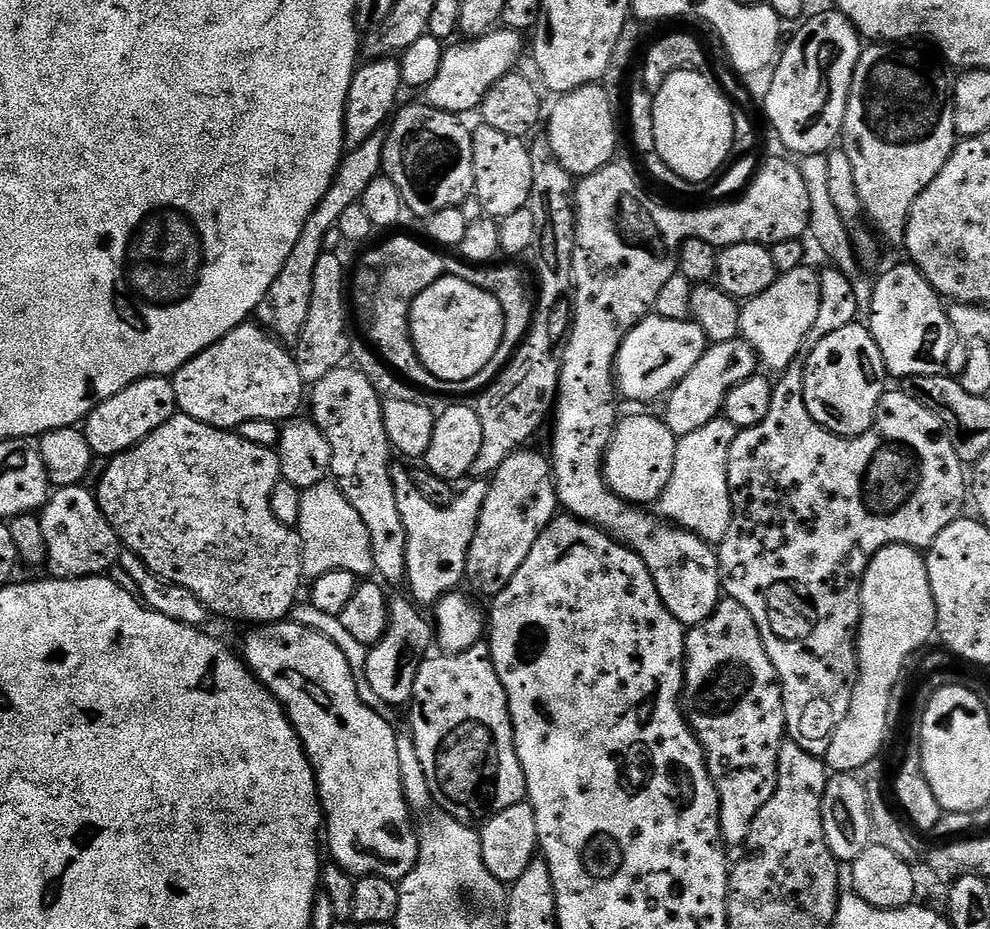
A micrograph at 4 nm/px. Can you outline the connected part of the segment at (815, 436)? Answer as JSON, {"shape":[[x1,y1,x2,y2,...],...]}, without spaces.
{"shape":[[796,359,785,372,779,373,778,379,775,381,772,389,772,401,770,402,770,414,758,426,753,428,745,428,737,431,734,442,730,446,730,458,728,459,728,485,730,486,730,494,732,495,732,521,730,522,730,530,726,530,726,538,718,545,718,555,720,558,720,586,723,595,727,599,734,602,742,602,742,606,746,606,746,610,750,610,750,618,754,618,754,622,758,626,758,634,762,638,762,642,766,646,766,654,770,654,770,662,776,671,776,679,780,686,780,693,784,699,784,727,786,729,787,739,792,740,798,746,802,746,802,750,806,750,810,754,821,758,828,755,828,739,834,734,834,730,838,730,838,722,842,722,842,718,846,718,846,714,850,710,850,698,852,691,856,685,856,674,858,665,856,662,856,633,860,631,860,587,864,581,866,570,870,566,870,562,874,558,874,554,878,554,878,550,882,550,887,544,905,544,917,550,926,550,934,542,934,538,938,538,938,534,942,534,942,530,946,530,946,526,950,526,950,522,961,519,964,508,964,499,967,501,970,496,970,480,964,471,966,465,964,461,958,458,958,454,954,450,954,446,950,442,947,432,944,431,944,424,930,410,926,410,926,406,922,406,922,402,918,402,914,398,910,398,902,390,885,391,884,397,880,399,880,405,876,411,876,420,870,426,870,430,866,430,866,434,861,436,835,436,833,432,827,432,821,424,814,422,814,418,810,418,810,410,806,410,806,402,804,401,804,360]]}

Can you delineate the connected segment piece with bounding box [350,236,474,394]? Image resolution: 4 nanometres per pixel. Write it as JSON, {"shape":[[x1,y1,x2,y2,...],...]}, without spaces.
{"shape":[[396,236,385,244,377,246,360,260,356,268,356,277,351,277,350,288,356,291,354,320,360,323,363,339,380,354,380,359,399,374,405,381,411,382,429,392,442,394,442,382,422,366,414,350,412,334,408,331,408,315,412,312,412,303,434,282,444,276,471,277,473,265,463,259,451,260,451,255,441,254,435,247,429,246,423,239,411,240,408,236]]}

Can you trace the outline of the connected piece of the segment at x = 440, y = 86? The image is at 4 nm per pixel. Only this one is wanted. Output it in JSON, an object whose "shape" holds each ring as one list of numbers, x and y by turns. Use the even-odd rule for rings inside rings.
{"shape":[[500,26,487,32,485,36,478,36,464,42,468,44,453,43,445,47,444,61,438,70,438,78,434,78,434,82,430,82,427,86,426,103,443,112,475,113,486,98,486,90,490,90,490,86,498,82,498,78,502,78,519,65,526,52,524,40,525,37,521,33]]}

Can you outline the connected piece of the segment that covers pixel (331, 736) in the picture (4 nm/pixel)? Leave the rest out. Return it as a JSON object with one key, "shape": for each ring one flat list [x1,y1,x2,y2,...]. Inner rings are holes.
{"shape":[[293,622,261,624,249,632,252,633,244,640,242,659,284,708,304,744,304,752,316,776,316,789,320,792,322,816,326,821,326,848,332,851,331,859,356,878,381,876,397,882,404,880,416,865,420,838,414,820,412,824,413,813,404,797,398,770,397,729,388,725,387,715,363,704,354,674,339,643]]}

